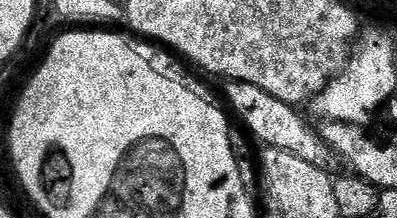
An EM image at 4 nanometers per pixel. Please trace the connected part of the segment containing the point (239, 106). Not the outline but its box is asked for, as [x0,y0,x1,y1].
[225,81,338,171]

